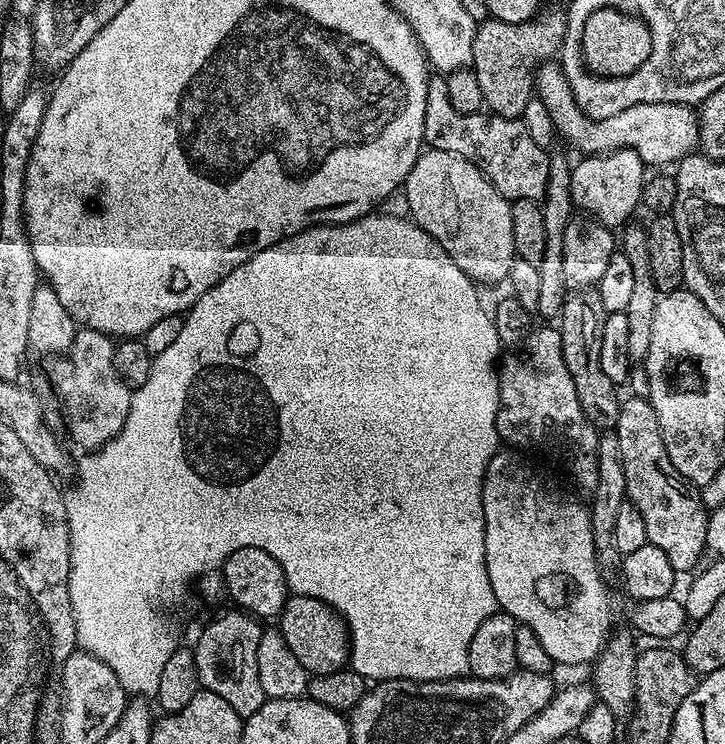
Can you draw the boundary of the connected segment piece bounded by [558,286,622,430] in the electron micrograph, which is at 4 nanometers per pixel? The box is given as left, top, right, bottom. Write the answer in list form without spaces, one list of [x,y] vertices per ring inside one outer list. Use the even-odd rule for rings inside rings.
[[[593,286],[575,289],[565,299],[564,309],[558,317],[558,327],[562,334],[562,358],[566,362],[566,370],[570,370],[570,378],[574,378],[574,390],[578,393],[578,402],[582,402],[586,418],[598,430],[615,429],[622,403],[621,397],[616,397],[618,386],[610,382],[610,378],[606,378],[602,371],[602,326],[605,315],[602,298]]]

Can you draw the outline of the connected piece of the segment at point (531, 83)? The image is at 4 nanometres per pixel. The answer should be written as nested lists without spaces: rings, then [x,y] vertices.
[[[552,8],[546,12],[526,24],[507,24],[491,18],[477,23],[470,67],[482,89],[484,108],[492,115],[511,120],[523,117],[526,106],[534,98],[536,73],[541,63],[551,61],[555,57],[552,55],[565,47],[568,36],[565,9]]]

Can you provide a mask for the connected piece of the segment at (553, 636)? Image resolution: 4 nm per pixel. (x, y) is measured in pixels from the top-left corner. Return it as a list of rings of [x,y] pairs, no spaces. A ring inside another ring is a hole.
[[[508,450],[497,451],[488,464],[488,469],[484,475],[484,485],[482,486],[482,514],[484,515],[484,529],[486,530],[486,574],[490,574],[490,586],[494,590],[494,598],[499,611],[505,612],[508,616],[513,616],[517,625],[534,630],[534,634],[538,634],[538,642],[542,642],[546,654],[550,654],[553,665],[591,665],[600,655],[600,650],[604,647],[608,637],[612,635],[614,623],[612,624],[612,596],[608,593],[607,582],[603,580],[605,577],[602,575],[600,563],[596,561],[594,534],[592,533],[590,514],[588,513],[589,505],[587,503],[579,504],[578,501],[571,500],[568,496],[559,496],[558,493],[543,488],[530,473],[524,472],[524,468],[520,465],[520,460],[516,456],[519,455]]]

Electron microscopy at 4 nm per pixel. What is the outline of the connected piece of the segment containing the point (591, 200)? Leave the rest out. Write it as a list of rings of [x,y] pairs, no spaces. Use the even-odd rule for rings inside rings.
[[[619,148],[613,152],[588,154],[584,160],[572,164],[570,174],[570,194],[573,205],[581,213],[597,220],[607,228],[620,230],[633,219],[636,207],[641,207],[643,188],[646,181],[646,165],[638,154],[629,148]]]

